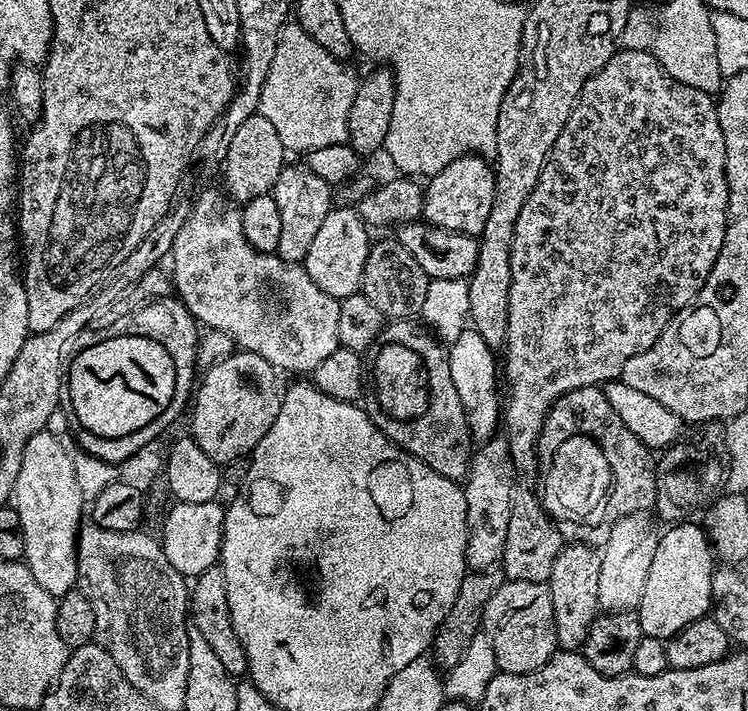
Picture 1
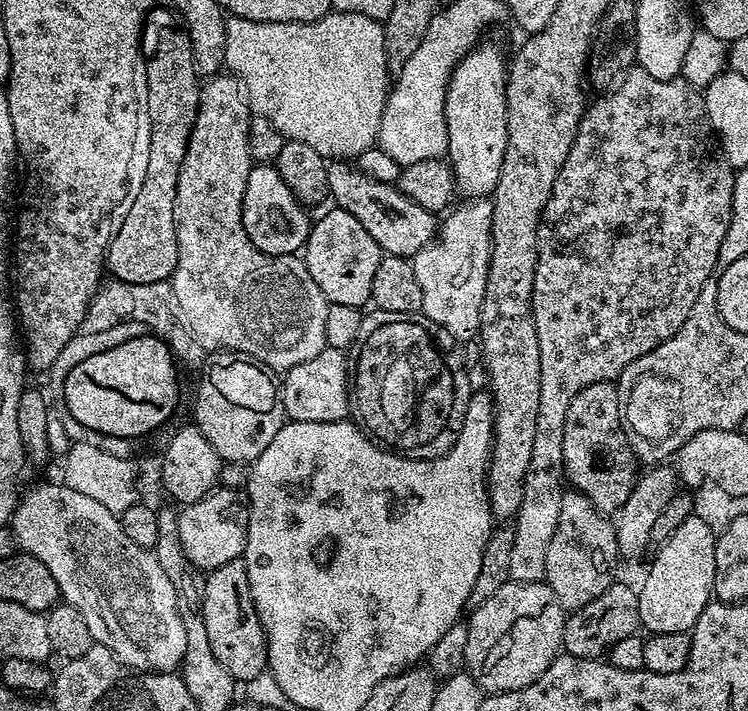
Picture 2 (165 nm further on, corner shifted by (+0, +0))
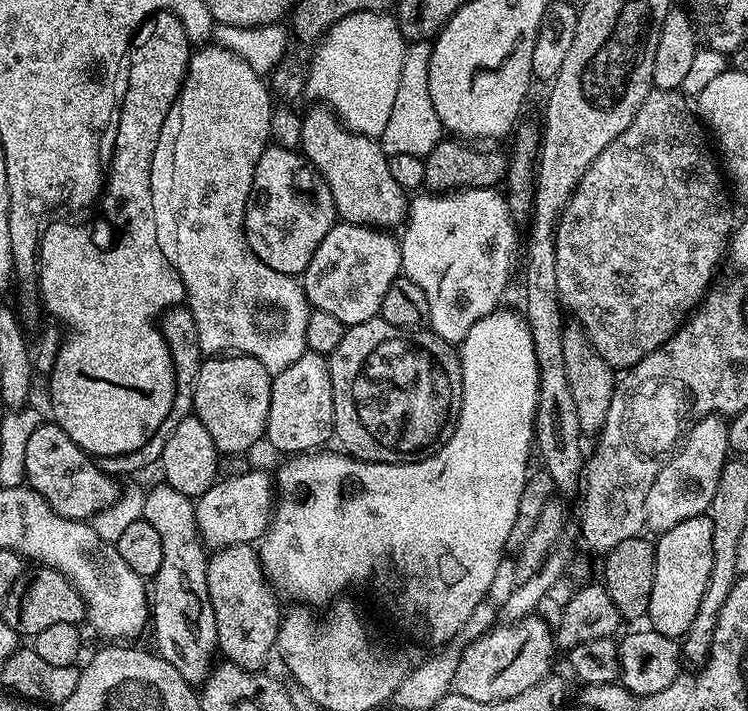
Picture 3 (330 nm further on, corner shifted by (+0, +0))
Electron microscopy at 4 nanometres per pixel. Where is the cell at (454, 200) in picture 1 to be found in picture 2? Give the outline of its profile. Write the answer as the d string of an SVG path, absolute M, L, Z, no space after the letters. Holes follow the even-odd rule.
M480 42L458 61L446 90L444 113L448 131L446 159L452 166L456 190L464 198L488 198L498 186L502 158L506 158L508 111L506 56L496 44Z

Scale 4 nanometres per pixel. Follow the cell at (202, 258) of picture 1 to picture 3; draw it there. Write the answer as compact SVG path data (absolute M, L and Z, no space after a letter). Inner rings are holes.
M200 46L195 49L188 63L188 73L184 79L184 85L180 87L180 92L176 96L176 100L172 104L172 108L168 111L168 116L164 120L164 125L160 131L160 137L158 138L158 146L154 146L154 154L152 155L152 165L150 166L150 190L152 191L152 205L154 206L154 226L156 227L156 233L158 234L158 246L162 246L162 254L166 254L166 258L171 260L173 266L176 267L176 273L182 278L184 283L184 294L186 297L186 307L192 313L193 320L197 326L197 343L200 344L201 350L204 354L239 354L241 356L252 356L258 362L262 362L262 366L266 366L266 370L270 374L275 374L286 370L286 366L294 366L294 362L298 362L298 358L302 358L302 354L308 351L308 343L306 342L306 324L308 322L308 314L310 311L310 305L308 302L308 296L304 293L304 285L297 277L287 276L282 274L278 270L270 270L270 266L266 266L266 262L262 262L258 258L258 254L254 254L254 250L250 250L248 245L248 239L244 233L244 211L248 205L248 195L252 189L252 183L254 182L254 166L258 166L258 158L262 158L265 148L270 144L270 122L272 121L272 114L274 111L274 97L270 91L269 85L266 83L265 77L261 73L255 72L249 61L244 60L238 54L234 54L230 50L221 48L219 46Z

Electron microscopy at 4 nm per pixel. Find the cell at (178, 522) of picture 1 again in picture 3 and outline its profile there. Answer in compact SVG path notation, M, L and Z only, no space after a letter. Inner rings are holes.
M253 470L241 477L217 479L206 494L195 501L196 521L200 538L209 549L225 548L235 544L255 545L268 531L274 511L274 480L271 475Z

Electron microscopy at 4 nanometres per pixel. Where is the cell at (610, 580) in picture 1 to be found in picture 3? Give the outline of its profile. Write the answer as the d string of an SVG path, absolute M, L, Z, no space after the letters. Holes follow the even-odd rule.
M718 415L704 416L687 429L682 443L675 454L664 460L662 470L650 486L644 503L644 522L656 534L678 526L686 518L705 515L718 486L718 474L730 459L728 450L728 420Z

